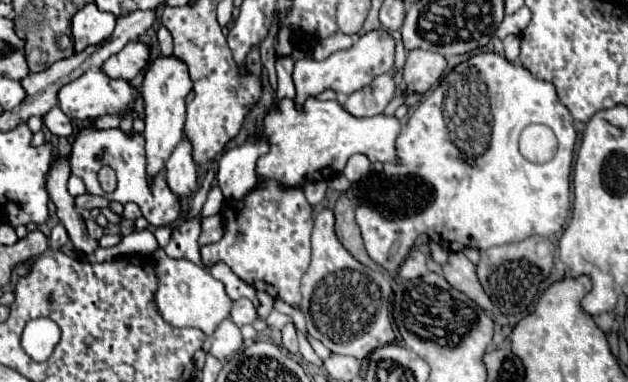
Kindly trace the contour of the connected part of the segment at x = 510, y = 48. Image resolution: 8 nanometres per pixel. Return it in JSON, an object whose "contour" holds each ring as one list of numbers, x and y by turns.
{"contour":[[507,35,503,39,503,47,505,47,505,57,511,63,519,63,519,37,517,35]]}

